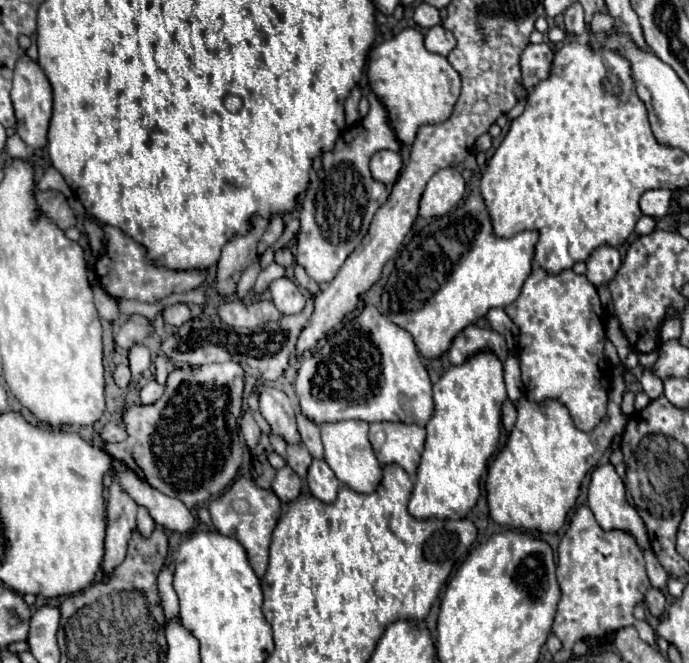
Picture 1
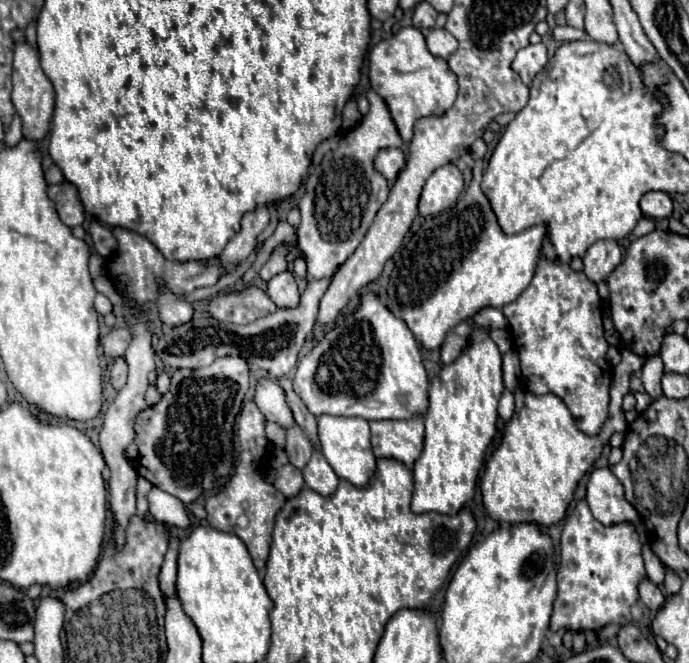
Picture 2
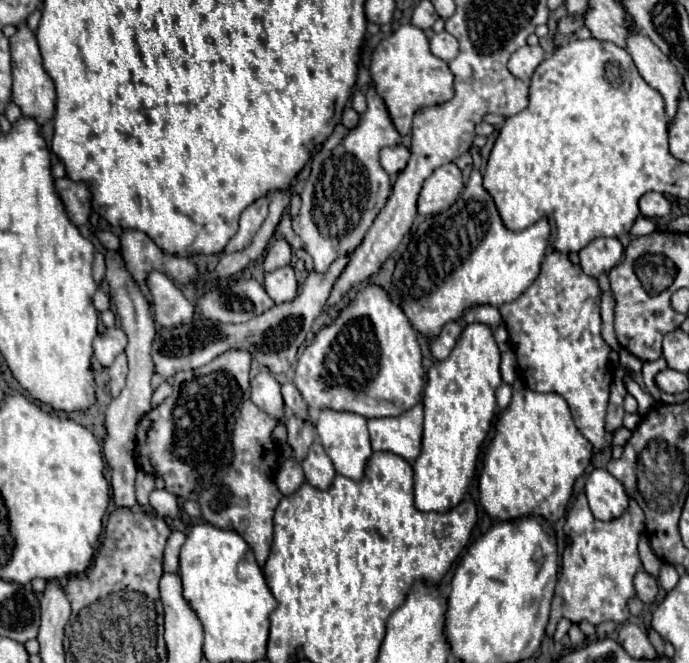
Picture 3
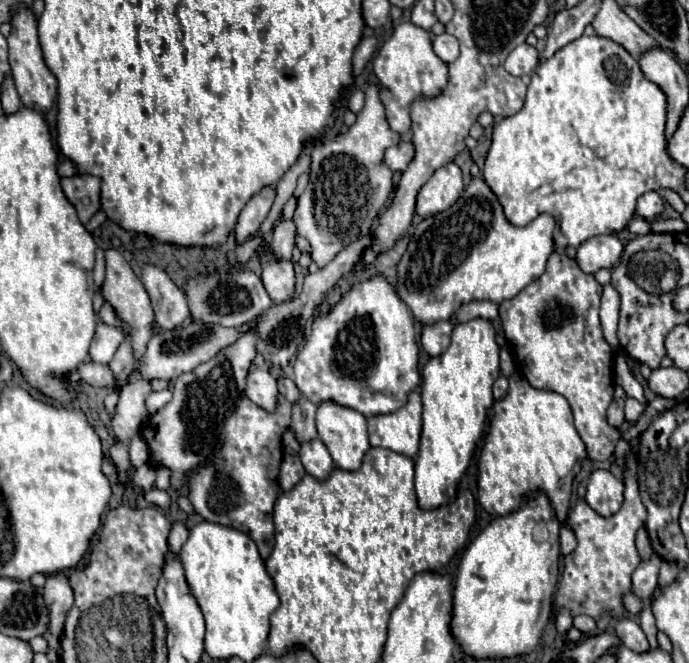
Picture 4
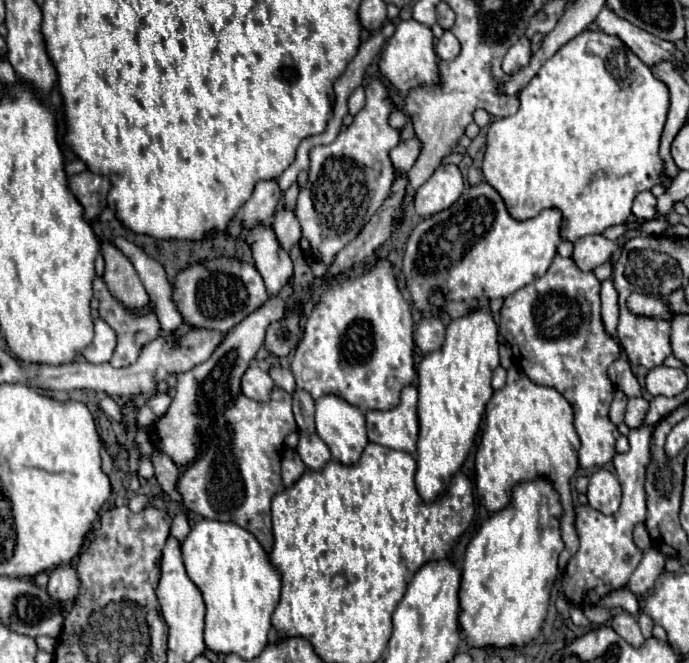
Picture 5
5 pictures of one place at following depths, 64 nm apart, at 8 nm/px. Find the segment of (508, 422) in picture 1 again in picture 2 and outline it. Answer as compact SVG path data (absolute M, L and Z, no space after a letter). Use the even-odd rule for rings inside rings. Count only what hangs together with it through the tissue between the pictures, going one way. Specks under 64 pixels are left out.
M504 390L502 398L500 398L500 406L498 406L498 414L500 414L500 418L502 418L504 422L510 422L512 414L514 414L514 396L512 396L512 394L508 392L508 390Z

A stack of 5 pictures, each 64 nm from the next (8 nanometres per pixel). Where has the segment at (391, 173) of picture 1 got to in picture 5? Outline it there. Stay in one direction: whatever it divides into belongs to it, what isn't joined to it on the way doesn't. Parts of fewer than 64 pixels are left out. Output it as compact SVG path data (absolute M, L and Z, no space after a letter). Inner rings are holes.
M410 138L410 140L404 140L396 148L390 150L390 160L392 160L392 166L396 170L408 172L408 168L414 164L418 154L420 154L420 142L416 138Z

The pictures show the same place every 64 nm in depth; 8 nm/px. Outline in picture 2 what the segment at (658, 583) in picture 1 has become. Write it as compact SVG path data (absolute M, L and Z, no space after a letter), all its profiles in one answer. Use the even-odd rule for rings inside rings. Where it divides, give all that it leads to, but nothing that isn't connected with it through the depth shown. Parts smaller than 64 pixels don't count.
M644 544L642 548L642 556L644 556L644 564L646 564L646 576L652 584L660 586L664 582L664 576L666 576L666 568L664 564L656 558L656 554L650 550L648 544Z

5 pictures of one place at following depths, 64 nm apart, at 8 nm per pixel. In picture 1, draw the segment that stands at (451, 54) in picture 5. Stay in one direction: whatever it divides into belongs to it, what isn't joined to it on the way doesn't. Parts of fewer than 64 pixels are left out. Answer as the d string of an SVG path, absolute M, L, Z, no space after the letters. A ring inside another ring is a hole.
M440 24L438 26L432 26L428 30L428 34L424 36L424 42L426 42L426 48L430 52L436 52L436 54L442 54L442 56L448 56L450 50L456 46L456 38L452 32L444 30Z

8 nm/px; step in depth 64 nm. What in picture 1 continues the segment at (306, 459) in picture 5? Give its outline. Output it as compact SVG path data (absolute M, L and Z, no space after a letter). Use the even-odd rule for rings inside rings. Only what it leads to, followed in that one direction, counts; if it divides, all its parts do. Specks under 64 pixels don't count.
M312 460L310 468L308 468L308 486L314 498L318 498L324 504L332 504L336 500L340 482L334 476L334 472L330 470L330 466L324 460Z

